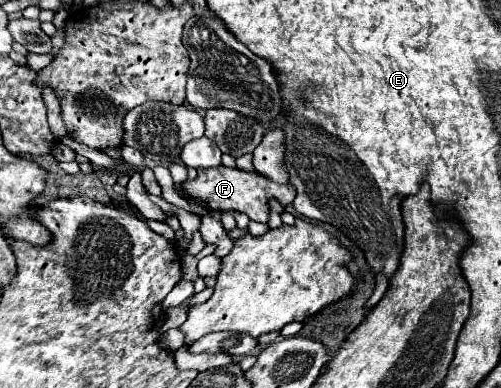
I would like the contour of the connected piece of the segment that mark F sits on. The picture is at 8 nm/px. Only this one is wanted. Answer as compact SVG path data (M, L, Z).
M227 166L197 170L197 178L193 182L185 184L183 190L185 190L187 198L199 200L205 206L209 206L211 210L243 212L251 220L257 220L257 222L267 222L269 220L269 200L271 198L277 198L283 206L289 206L293 202L295 194L297 194L293 190L293 186L275 184L275 182L267 180L265 176L261 176L257 172L245 172L245 170L239 170L239 168L227 168Z

